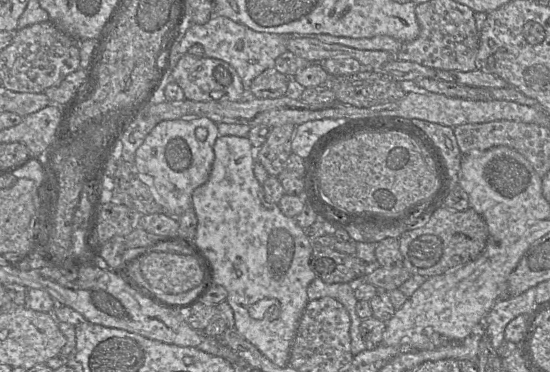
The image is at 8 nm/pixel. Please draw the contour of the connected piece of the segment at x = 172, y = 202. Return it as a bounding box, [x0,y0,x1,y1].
[134,118,219,218]

